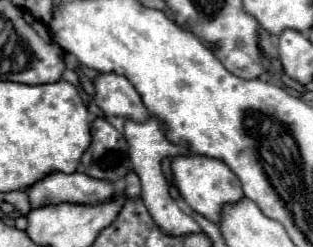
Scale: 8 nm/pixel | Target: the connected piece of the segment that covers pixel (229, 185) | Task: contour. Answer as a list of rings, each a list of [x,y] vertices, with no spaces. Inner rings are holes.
[[[187,155],[187,157],[175,157],[171,161],[171,169],[175,175],[177,189],[181,197],[205,219],[217,223],[217,217],[221,217],[221,205],[233,205],[233,201],[241,201],[243,189],[237,175],[219,159],[203,157],[203,155]]]

